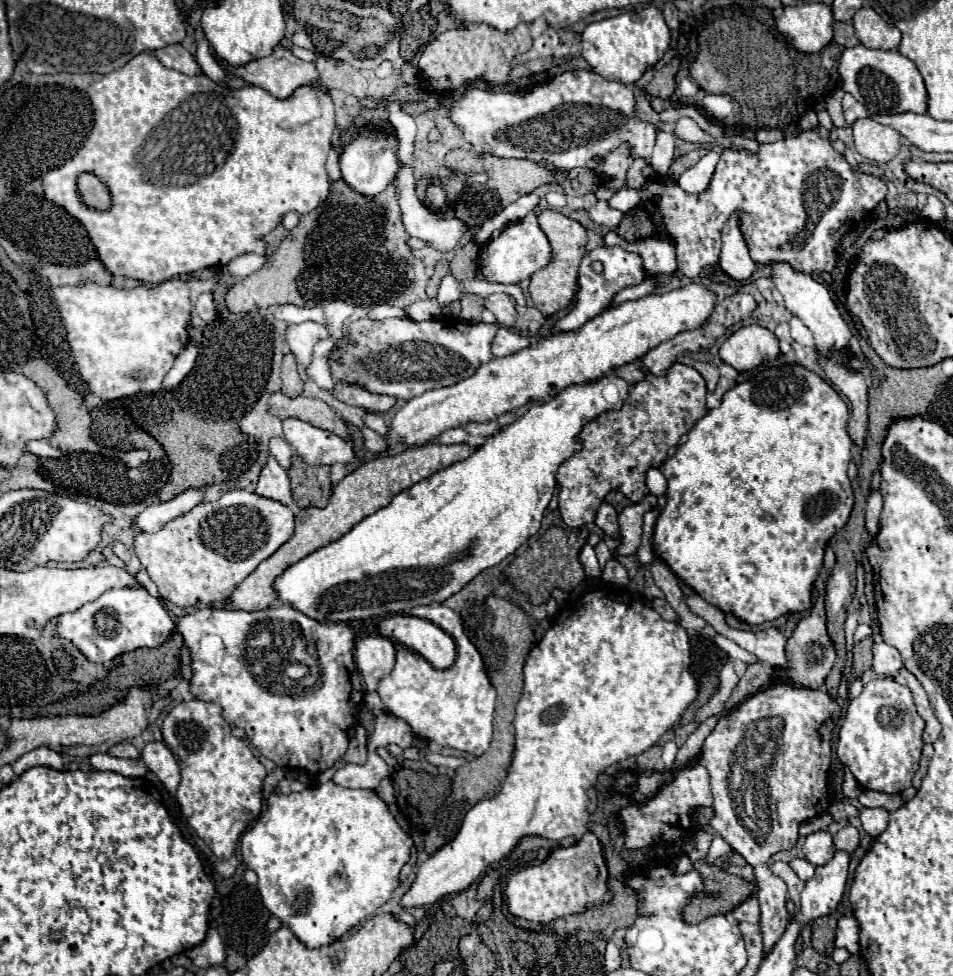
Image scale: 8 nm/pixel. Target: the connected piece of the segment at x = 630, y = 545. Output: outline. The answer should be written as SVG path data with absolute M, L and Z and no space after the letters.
M648 494L640 502L630 504L620 512L618 524L620 524L620 538L622 540L620 540L616 554L628 556L638 550L640 538L642 538L642 516L644 516L644 512L652 510L652 506L656 506L656 496Z

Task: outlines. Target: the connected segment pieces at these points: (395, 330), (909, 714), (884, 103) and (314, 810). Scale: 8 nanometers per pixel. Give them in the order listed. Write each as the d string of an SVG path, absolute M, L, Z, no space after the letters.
M386 318L386 320L356 320L348 326L348 332L344 338L348 340L346 352L340 360L328 360L332 380L344 382L344 384L358 384L366 388L372 394L388 394L398 400L410 400L414 396L424 394L432 388L452 386L460 380L472 376L480 364L486 364L492 358L490 344L498 332L498 326L492 324L466 324L466 322L454 322L446 318L432 318L424 322L414 322L410 318Z
M876 678L864 686L858 698L852 698L848 702L846 716L838 732L836 758L840 760L842 766L846 766L852 772L860 788L886 792L886 794L898 794L912 786L912 778L918 772L920 750L924 744L922 730L924 730L924 720L916 712L916 706L912 702L912 692L908 690L908 686L898 684L894 678Z
M862 44L846 48L842 52L838 72L842 90L850 92L860 104L864 104L872 116L900 112L926 114L928 110L928 92L922 74L918 66L902 56L898 50L870 50Z
M332 780L318 786L318 788L308 788L304 792L298 794L270 794L268 798L268 810L244 832L244 836L240 838L240 846L242 846L242 860L244 864L254 870L258 874L258 892L262 896L264 906L280 918L282 924L288 924L292 928L292 932L296 932L298 940L302 944L306 944L308 948L320 948L326 944L332 944L334 940L342 938L348 930L352 930L356 924L360 924L364 918L372 916L382 904L386 904L392 898L392 892L398 888L398 872L400 868L408 862L410 858L410 848L412 848L412 838L398 826L398 822L394 820L394 816L388 812L388 806L384 804L384 800L372 792L372 790L352 790L352 788L344 788L334 784Z

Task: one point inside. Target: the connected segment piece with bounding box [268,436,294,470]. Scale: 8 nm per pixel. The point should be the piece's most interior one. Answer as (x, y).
(278, 446)

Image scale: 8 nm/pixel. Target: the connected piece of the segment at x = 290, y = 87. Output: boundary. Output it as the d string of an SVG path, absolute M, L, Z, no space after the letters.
M276 46L272 50L270 56L264 56L264 58L258 58L258 60L252 60L244 66L230 66L226 64L224 60L218 60L218 64L228 72L228 74L234 74L242 80L246 80L248 84L254 84L254 86L260 86L264 90L268 90L272 96L276 98L288 98L298 86L304 86L304 84L312 84L320 78L316 66L312 62L304 62L300 58L296 58L288 48L284 46Z

